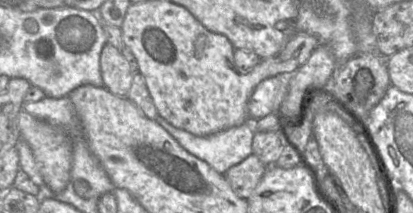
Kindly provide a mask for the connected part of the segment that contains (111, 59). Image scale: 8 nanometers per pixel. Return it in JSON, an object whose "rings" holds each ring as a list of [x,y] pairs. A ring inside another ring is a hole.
{"rings":[[[110,43],[102,49],[100,70],[104,88],[117,96],[127,96],[135,72],[122,53]]]}

